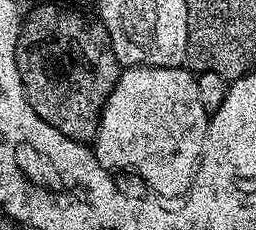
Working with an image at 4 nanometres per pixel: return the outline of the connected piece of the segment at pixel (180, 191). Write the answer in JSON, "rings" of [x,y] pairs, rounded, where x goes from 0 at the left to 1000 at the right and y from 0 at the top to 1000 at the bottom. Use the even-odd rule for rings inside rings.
{"rings":[[[496,287],[469,309],[465,352],[441,374],[410,443],[363,613],[363,657],[402,730],[516,730],[598,830],[625,835],[637,852],[711,857],[742,822],[781,726],[793,652],[809,639],[813,517],[816,491],[801,461],[785,461],[785,409],[770,400],[770,330],[758,309],[715,287]]]}

